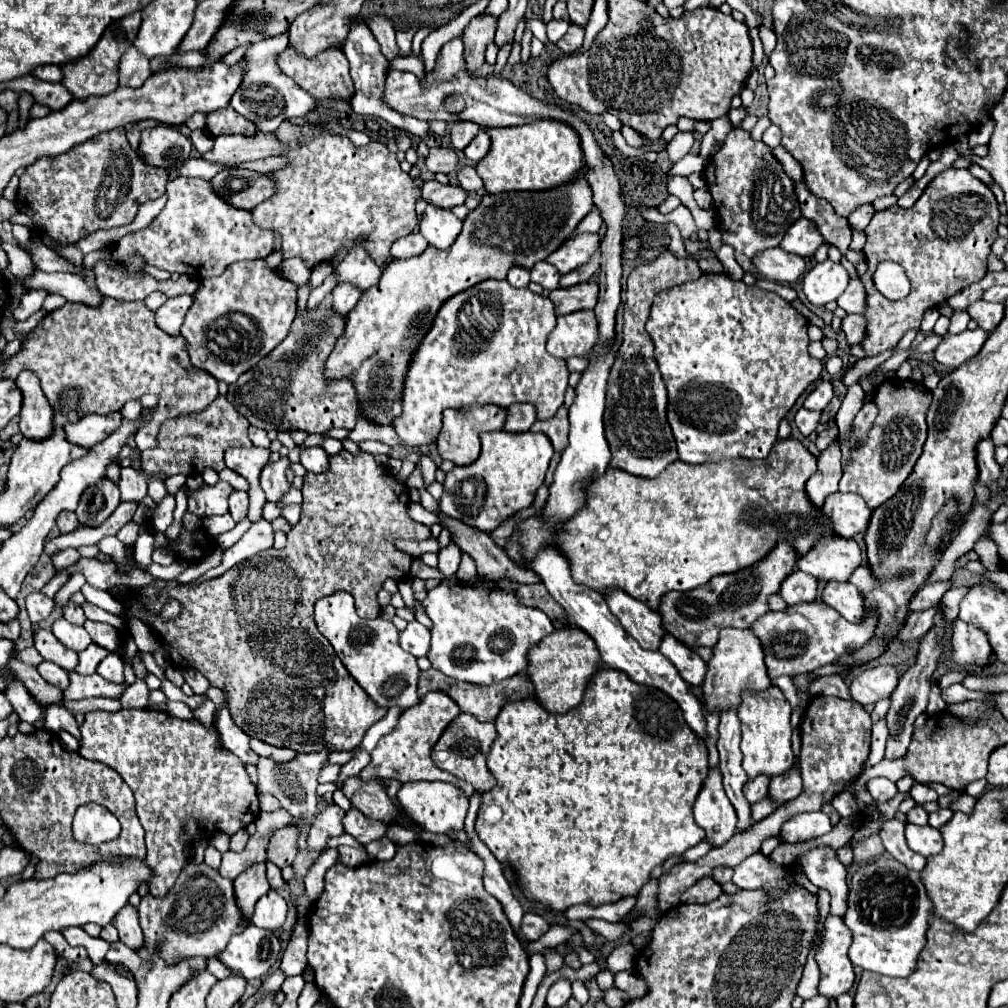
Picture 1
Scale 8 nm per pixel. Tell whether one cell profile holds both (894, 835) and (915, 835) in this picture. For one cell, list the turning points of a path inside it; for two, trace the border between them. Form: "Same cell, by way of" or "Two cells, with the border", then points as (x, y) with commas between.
Two cells, with the border (905, 823), (905, 837), (908, 846), (912, 850), (914, 850), (914, 852), (917, 852), (918, 854), (925, 856), (927, 859)

